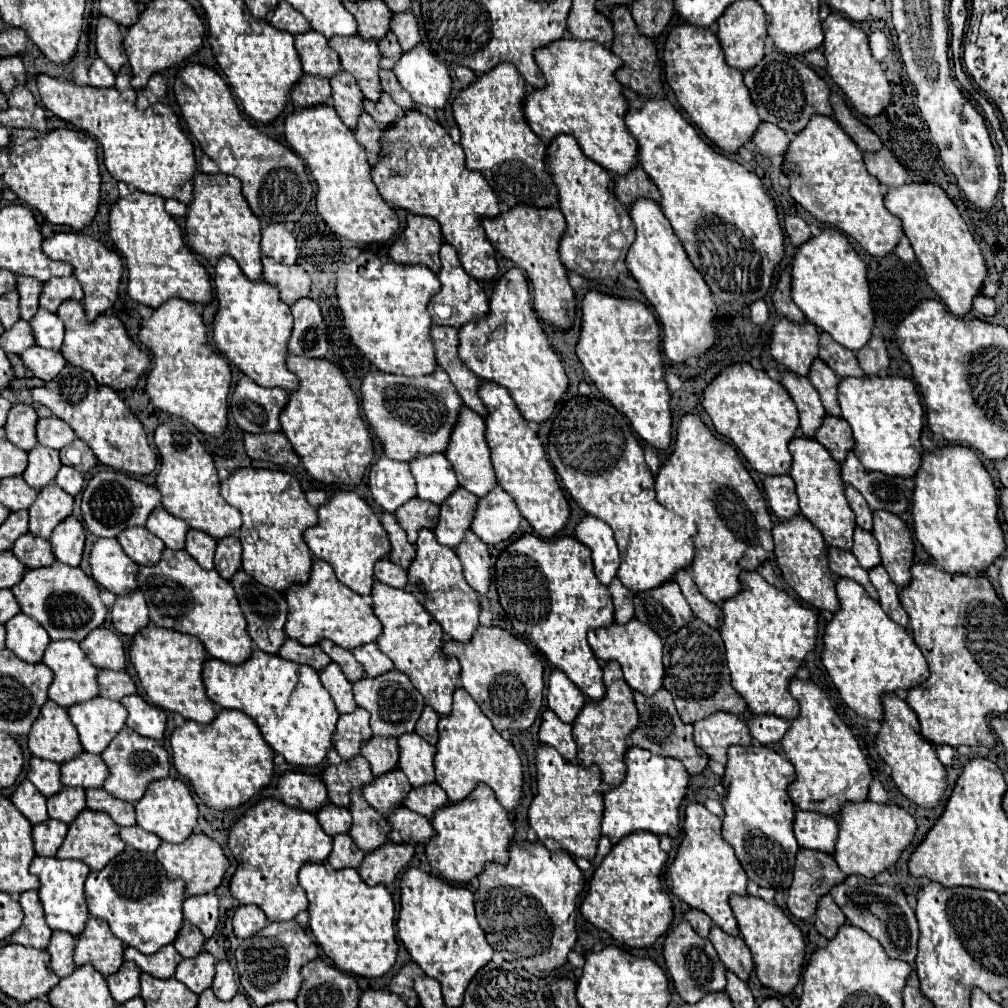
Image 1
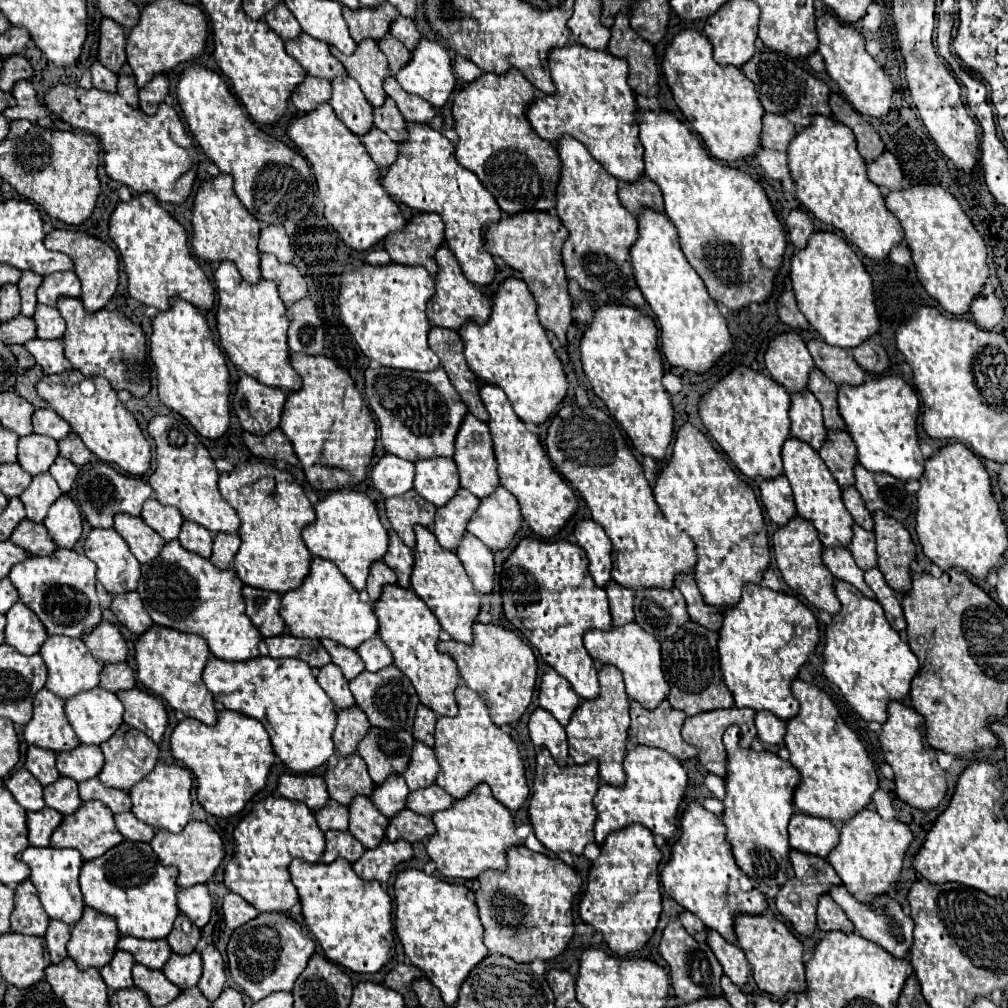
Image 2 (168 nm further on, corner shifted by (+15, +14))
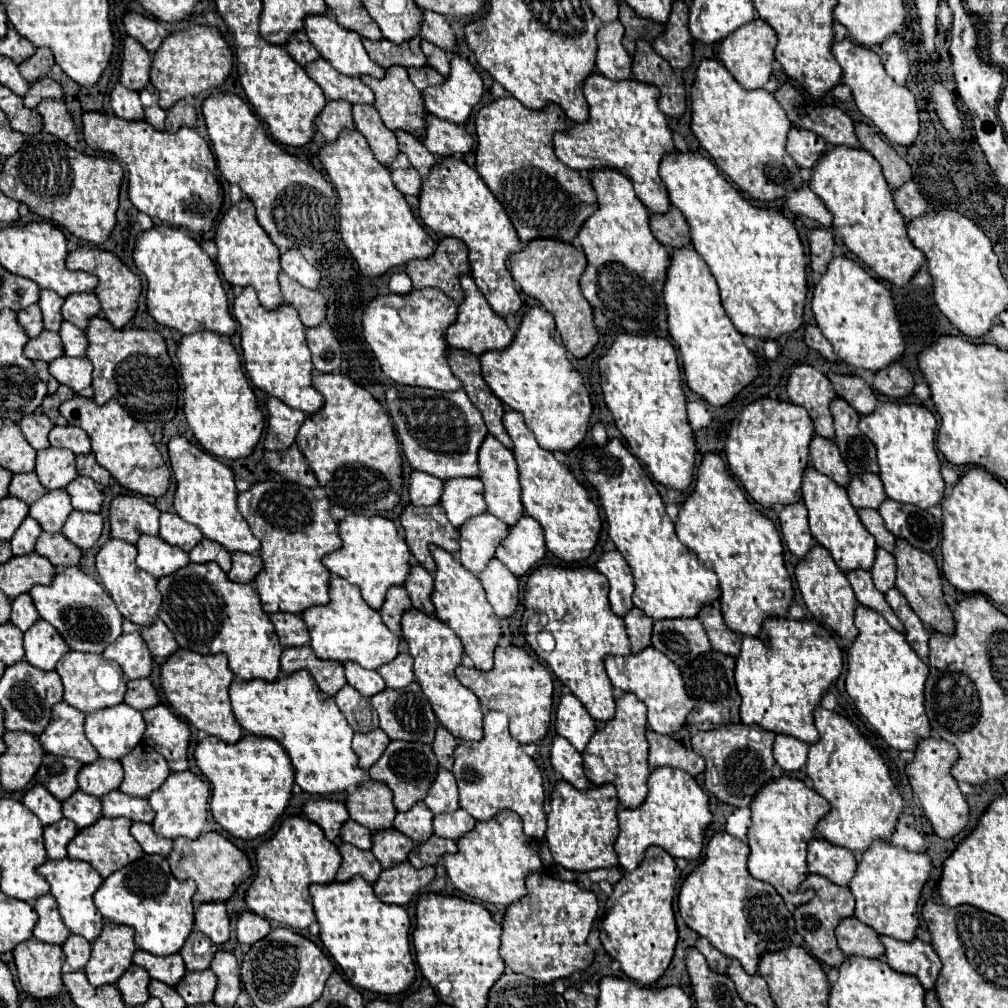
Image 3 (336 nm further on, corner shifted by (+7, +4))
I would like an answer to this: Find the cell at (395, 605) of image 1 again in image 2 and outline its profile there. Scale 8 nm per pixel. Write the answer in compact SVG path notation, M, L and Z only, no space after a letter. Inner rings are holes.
M398 584L394 586L384 586L382 598L374 604L374 612L378 616L378 636L382 642L390 648L394 656L394 664L410 678L414 684L420 702L428 708L432 708L438 716L456 716L458 706L454 698L454 690L458 686L458 666L456 662L448 656L436 650L436 644L440 642L440 622L432 614L432 610L416 596L414 590L410 588L400 588Z

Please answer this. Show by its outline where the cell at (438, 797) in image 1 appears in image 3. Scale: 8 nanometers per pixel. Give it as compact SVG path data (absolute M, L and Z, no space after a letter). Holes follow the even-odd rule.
M458 808L456 812L444 812L444 814L436 814L432 818L432 826L434 826L434 834L450 838L450 840L458 840L464 832L472 830L476 824L476 820L464 812L462 808Z

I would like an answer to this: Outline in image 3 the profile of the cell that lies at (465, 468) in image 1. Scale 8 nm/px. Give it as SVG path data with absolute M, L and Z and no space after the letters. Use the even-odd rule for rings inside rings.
M488 434L480 446L478 452L478 468L480 468L480 480L484 484L484 502L488 506L488 512L496 518L504 520L506 524L516 524L518 516L524 514L522 500L520 500L520 484L518 484L518 468L516 460L512 458L512 452L498 442L492 434Z

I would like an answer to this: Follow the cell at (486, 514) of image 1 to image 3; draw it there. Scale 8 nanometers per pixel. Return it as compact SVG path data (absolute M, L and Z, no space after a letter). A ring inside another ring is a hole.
M524 514L514 526L508 526L506 538L496 546L496 558L516 576L526 574L546 554L544 534L540 524Z

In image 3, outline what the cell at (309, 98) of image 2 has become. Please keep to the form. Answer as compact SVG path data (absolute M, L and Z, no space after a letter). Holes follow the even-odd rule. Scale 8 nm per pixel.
M330 100L316 116L316 128L328 142L334 140L342 128L354 128L352 104L348 104L346 100Z

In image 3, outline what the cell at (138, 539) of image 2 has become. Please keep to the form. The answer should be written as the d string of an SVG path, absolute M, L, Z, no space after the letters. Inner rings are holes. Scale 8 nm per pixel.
M148 534L140 536L136 548L138 548L136 564L154 578L168 576L190 562L184 550L170 546L158 536L148 536Z

